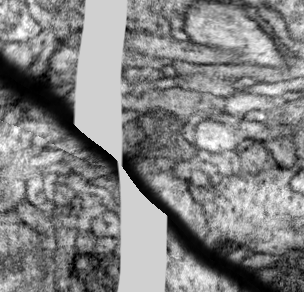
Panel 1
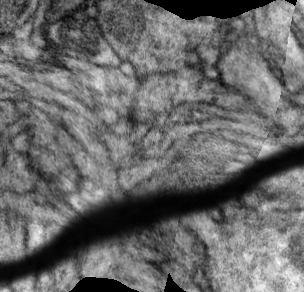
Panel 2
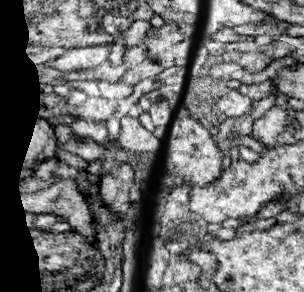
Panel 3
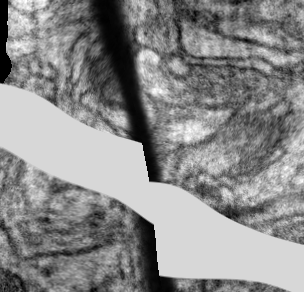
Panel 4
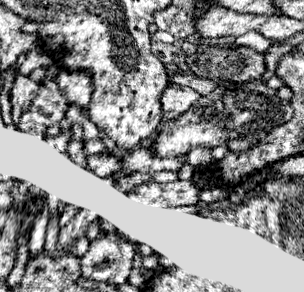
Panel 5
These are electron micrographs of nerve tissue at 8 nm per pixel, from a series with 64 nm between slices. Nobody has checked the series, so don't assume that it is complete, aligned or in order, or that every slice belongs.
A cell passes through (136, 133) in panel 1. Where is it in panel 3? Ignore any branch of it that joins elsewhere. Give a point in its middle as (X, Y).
(159, 113)

